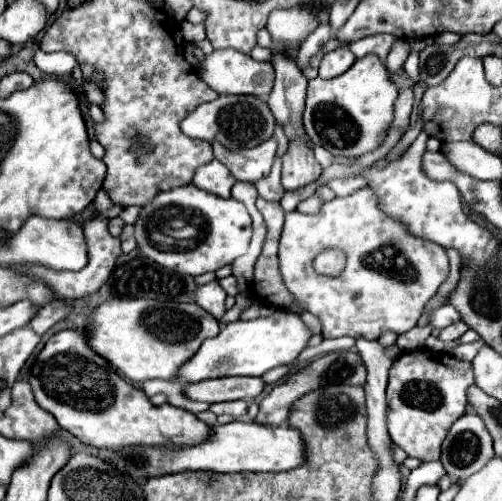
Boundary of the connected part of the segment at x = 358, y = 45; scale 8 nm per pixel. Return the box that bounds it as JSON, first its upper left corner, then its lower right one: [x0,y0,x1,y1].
[349,34,397,62]

